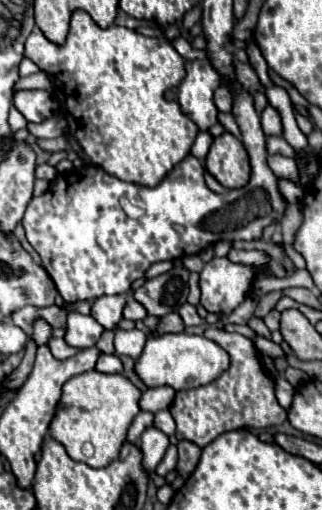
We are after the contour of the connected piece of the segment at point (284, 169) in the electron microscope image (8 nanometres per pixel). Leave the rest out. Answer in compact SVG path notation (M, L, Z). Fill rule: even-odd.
M275 154L275 156L269 156L267 162L269 162L269 168L273 170L273 174L277 178L285 178L285 180L299 184L299 168L297 168L297 162L293 158Z

